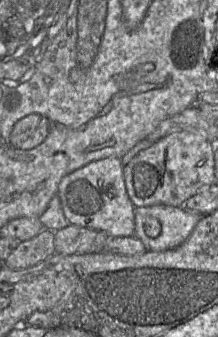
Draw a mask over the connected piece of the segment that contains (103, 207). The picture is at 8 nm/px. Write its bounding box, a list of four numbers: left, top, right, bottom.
[57,157,135,237]

